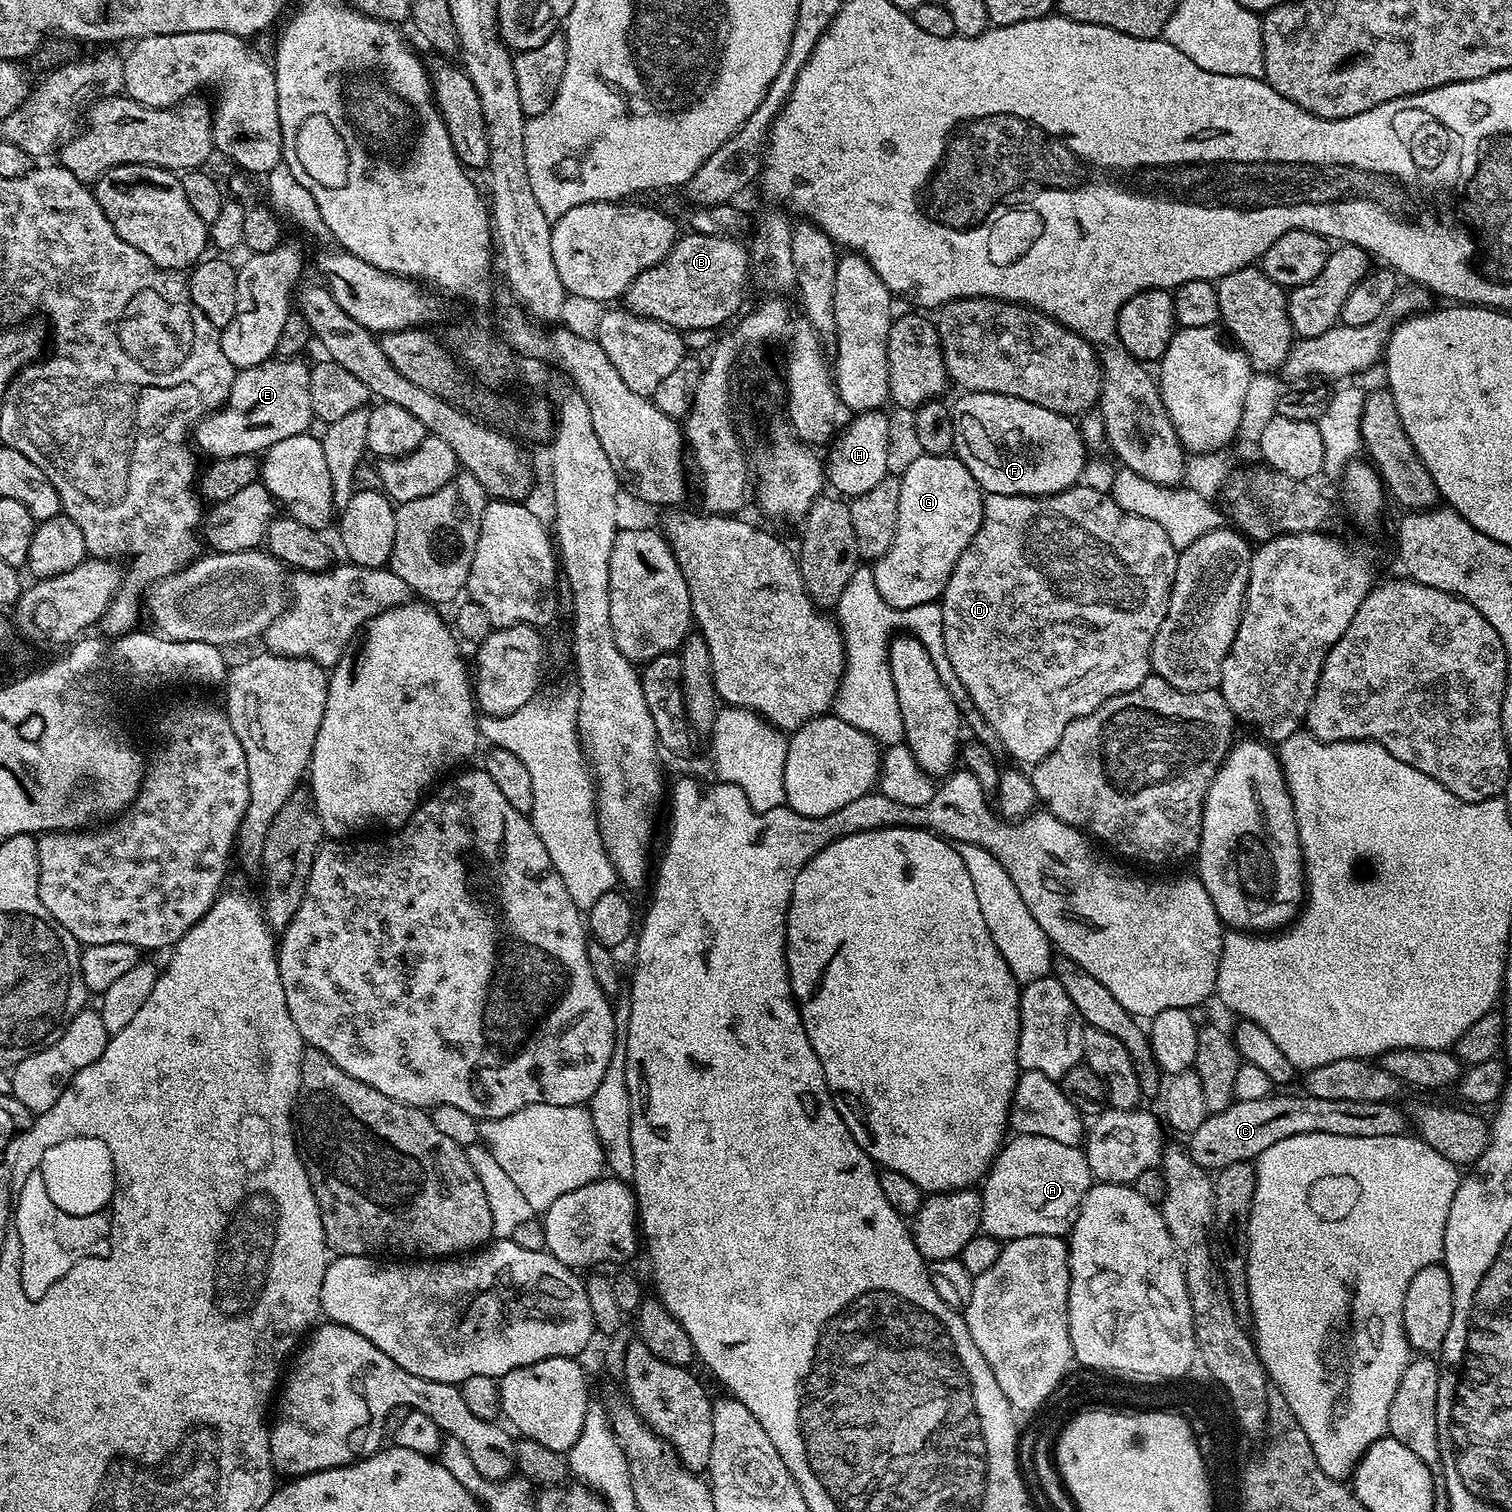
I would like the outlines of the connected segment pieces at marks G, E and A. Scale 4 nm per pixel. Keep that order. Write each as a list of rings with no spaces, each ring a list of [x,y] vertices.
[[[923,454],[915,458],[912,467],[905,470],[900,476],[900,493],[898,494],[898,522],[894,530],[894,542],[890,542],[890,548],[886,550],[886,554],[882,554],[880,559],[871,565],[874,574],[874,586],[878,586],[878,594],[882,594],[882,598],[890,605],[891,608],[909,608],[910,606],[922,606],[923,604],[931,604],[939,601],[944,594],[944,587],[950,578],[953,566],[958,562],[958,558],[962,554],[962,550],[966,550],[966,546],[970,544],[974,538],[974,534],[978,532],[978,526],[982,520],[984,513],[985,493],[978,486],[978,482],[974,482],[974,474],[970,474],[970,470],[966,470],[963,462],[957,458],[955,454],[946,456],[929,456]]]
[[[273,358],[258,366],[241,368],[234,378],[234,386],[230,386],[228,400],[223,408],[204,417],[194,428],[195,447],[208,455],[208,458],[230,458],[231,455],[252,455],[267,452],[270,446],[282,442],[282,438],[303,436],[314,424],[312,411],[312,374],[309,365],[303,364],[303,359]]]
[[[1015,1135],[1001,1147],[982,1182],[981,1231],[1001,1242],[1032,1236],[1065,1237],[1071,1233],[1072,1226],[1077,1221],[1085,1194],[1093,1180],[1085,1151],[1081,1147],[1065,1146],[1062,1142],[1042,1135]]]

